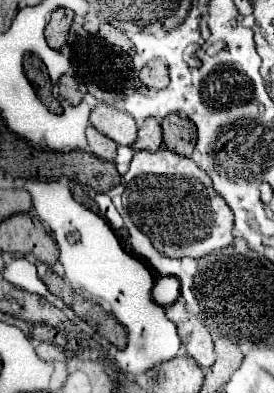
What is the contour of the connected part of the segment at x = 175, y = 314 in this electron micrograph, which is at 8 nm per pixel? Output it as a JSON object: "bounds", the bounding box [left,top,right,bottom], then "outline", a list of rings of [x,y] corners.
{"bounds":[165,300,215,368],"outline":[[[177,300],[169,306],[165,306],[165,310],[167,310],[167,318],[171,322],[175,322],[179,338],[187,348],[187,354],[193,356],[197,360],[197,364],[201,364],[201,368],[213,366],[215,348],[213,348],[211,332],[207,330],[205,322],[199,316],[191,314],[185,308],[183,300]]]}

